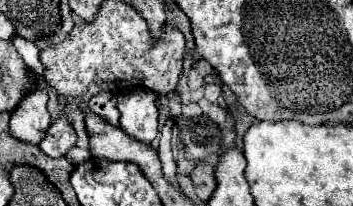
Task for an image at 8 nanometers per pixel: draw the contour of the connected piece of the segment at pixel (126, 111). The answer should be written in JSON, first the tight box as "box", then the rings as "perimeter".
{"box":[117,88,157,144],"perimeter":[[[131,88],[127,92],[123,92],[119,98],[117,98],[117,108],[121,112],[121,130],[143,142],[143,144],[151,144],[157,134],[157,104],[155,104],[155,94],[151,90],[145,90],[145,88]]]}

